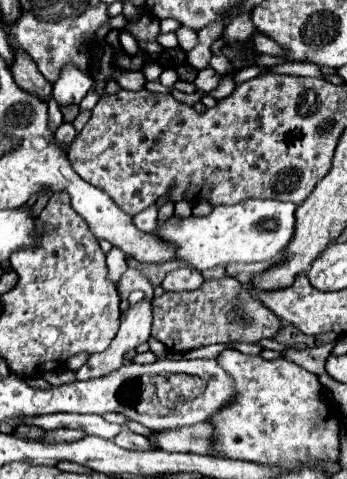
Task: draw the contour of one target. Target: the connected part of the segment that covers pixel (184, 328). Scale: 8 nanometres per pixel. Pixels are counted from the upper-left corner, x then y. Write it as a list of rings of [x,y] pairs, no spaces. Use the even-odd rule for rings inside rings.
[[[224,276],[220,280],[206,280],[198,290],[164,292],[156,298],[152,336],[176,354],[220,342],[256,344],[264,338],[274,338],[280,328],[280,318],[252,296],[248,284],[240,284],[236,278]]]

